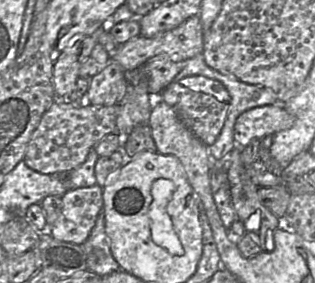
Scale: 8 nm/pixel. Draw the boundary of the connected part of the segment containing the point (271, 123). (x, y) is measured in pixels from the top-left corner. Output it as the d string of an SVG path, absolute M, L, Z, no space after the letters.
M283 104L254 107L243 112L236 119L234 141L237 146L245 147L253 139L272 136L279 131L291 128L293 124L294 117Z

